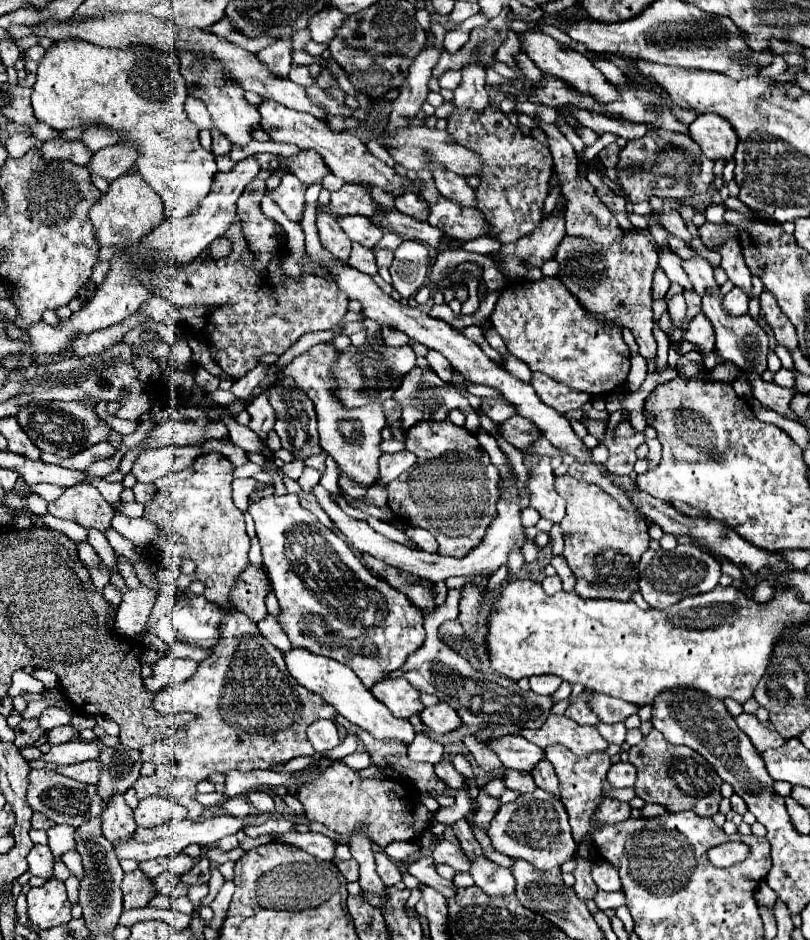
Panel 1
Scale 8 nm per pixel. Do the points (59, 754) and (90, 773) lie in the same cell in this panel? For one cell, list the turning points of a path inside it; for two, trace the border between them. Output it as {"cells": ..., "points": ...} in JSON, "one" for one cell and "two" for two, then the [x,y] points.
{"cells":"two","points":[[56,766],[76,765],[77,763],[82,763],[83,761],[90,761],[99,758]]}

